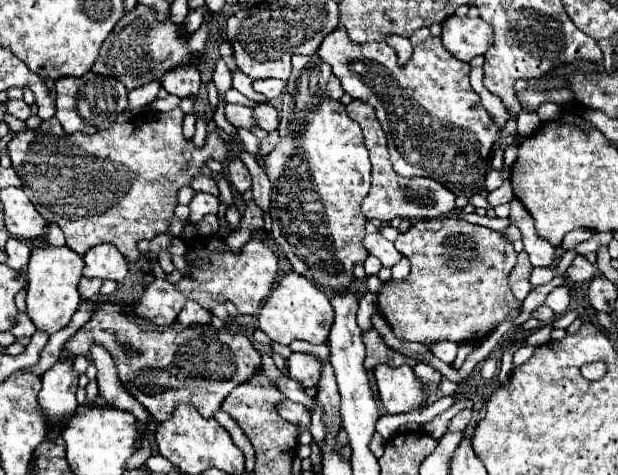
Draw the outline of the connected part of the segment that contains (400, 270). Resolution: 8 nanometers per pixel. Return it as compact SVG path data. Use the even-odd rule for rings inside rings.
M404 257L400 263L396 263L396 265L392 267L392 281L404 281L404 279L408 277L408 273L410 273L410 263L408 263L408 259Z

